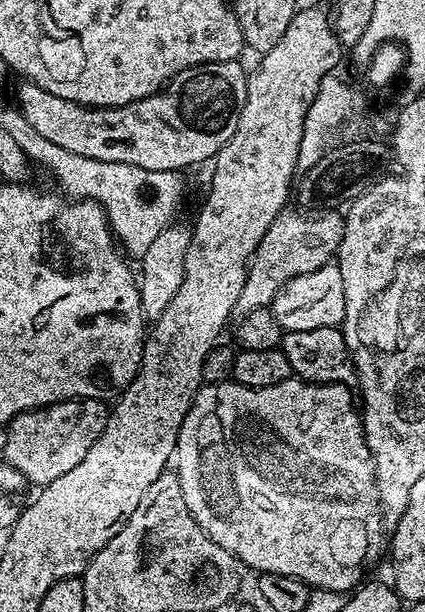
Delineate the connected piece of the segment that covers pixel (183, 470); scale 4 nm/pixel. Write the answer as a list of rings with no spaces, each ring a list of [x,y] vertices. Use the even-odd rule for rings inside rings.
[[[292,376],[275,386],[242,386],[233,380],[217,384],[203,384],[194,397],[188,416],[184,416],[178,446],[172,459],[184,492],[184,504],[188,504],[190,515],[197,520],[200,528],[210,538],[220,544],[243,567],[251,566],[254,572],[292,576],[305,582],[307,587],[319,590],[341,590],[350,592],[363,581],[362,565],[366,562],[366,553],[370,550],[370,534],[366,525],[370,517],[375,517],[378,505],[378,493],[374,483],[374,461],[364,436],[362,415],[356,405],[356,398],[350,395],[351,387],[340,382],[329,382],[323,386],[302,381]]]

